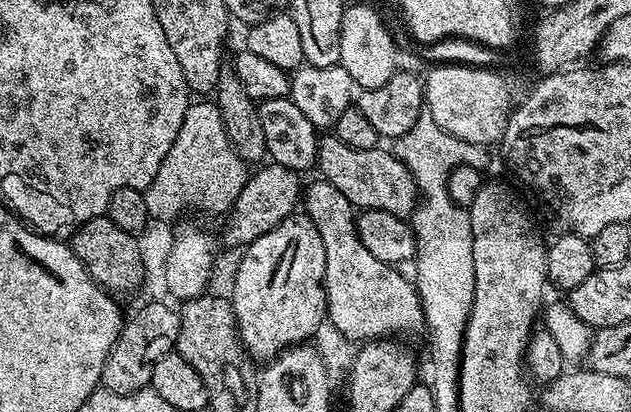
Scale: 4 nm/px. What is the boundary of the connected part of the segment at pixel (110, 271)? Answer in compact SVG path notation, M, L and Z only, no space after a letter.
M105 215L88 219L69 238L68 244L75 255L84 263L88 275L101 289L111 295L134 293L146 277L146 261L142 258L142 249L138 246L139 238L135 234L116 227L112 219Z

